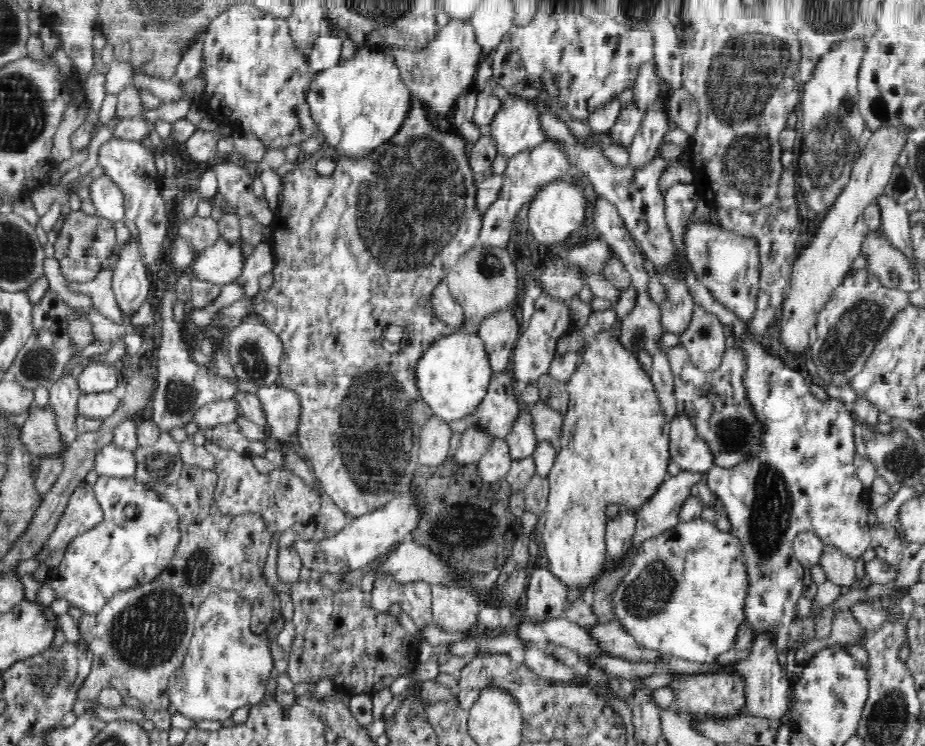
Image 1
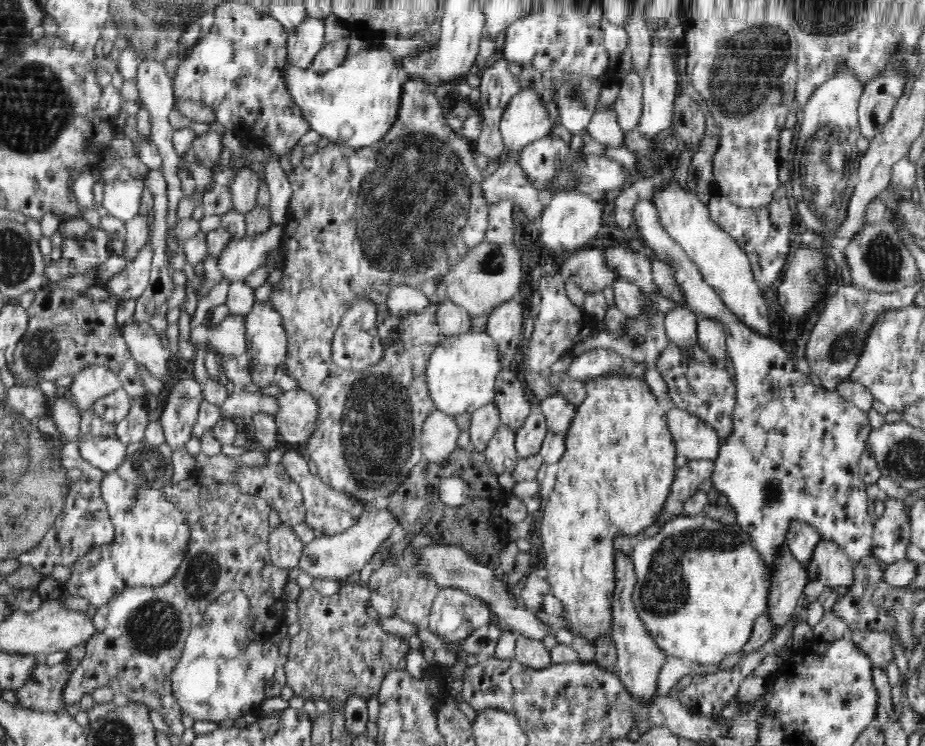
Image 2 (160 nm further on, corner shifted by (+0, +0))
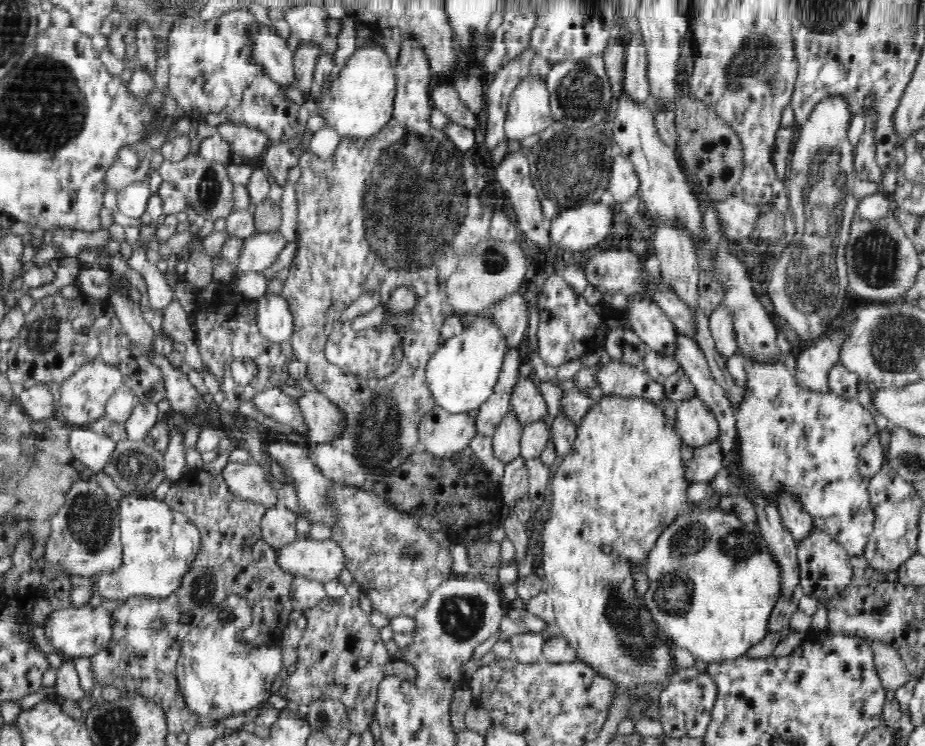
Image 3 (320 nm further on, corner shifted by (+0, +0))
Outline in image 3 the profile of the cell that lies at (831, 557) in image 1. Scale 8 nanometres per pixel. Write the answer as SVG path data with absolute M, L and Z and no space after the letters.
M814 528L804 542L797 545L798 564L800 565L800 593L812 595L818 602L826 603L828 599L840 591L853 577L853 568L849 554L839 542L824 530Z

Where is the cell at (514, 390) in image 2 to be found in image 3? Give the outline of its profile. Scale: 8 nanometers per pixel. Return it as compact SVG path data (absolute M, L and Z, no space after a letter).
M516 378L509 398L509 409L522 427L538 420L545 421L548 411L547 404L544 403L546 402L538 387L530 380Z

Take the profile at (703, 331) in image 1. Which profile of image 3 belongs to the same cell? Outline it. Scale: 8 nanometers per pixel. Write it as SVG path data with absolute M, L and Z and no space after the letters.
M720 304L709 316L709 327L715 347L720 355L727 359L737 352L737 338L732 315Z

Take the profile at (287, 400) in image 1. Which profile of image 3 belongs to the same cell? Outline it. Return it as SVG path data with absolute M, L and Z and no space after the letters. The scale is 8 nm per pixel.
M308 390L296 399L309 445L331 441L344 426L344 415L320 392Z

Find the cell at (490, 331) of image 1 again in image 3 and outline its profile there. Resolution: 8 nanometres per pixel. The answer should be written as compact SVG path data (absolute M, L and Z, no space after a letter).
M522 291L493 305L492 321L506 340L506 352L519 347L529 328L529 312Z

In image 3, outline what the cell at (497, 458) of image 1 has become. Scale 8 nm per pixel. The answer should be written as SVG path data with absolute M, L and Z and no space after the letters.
M509 412L492 435L492 452L500 462L506 465L521 456L519 442L522 432L523 427L516 421L514 414Z

